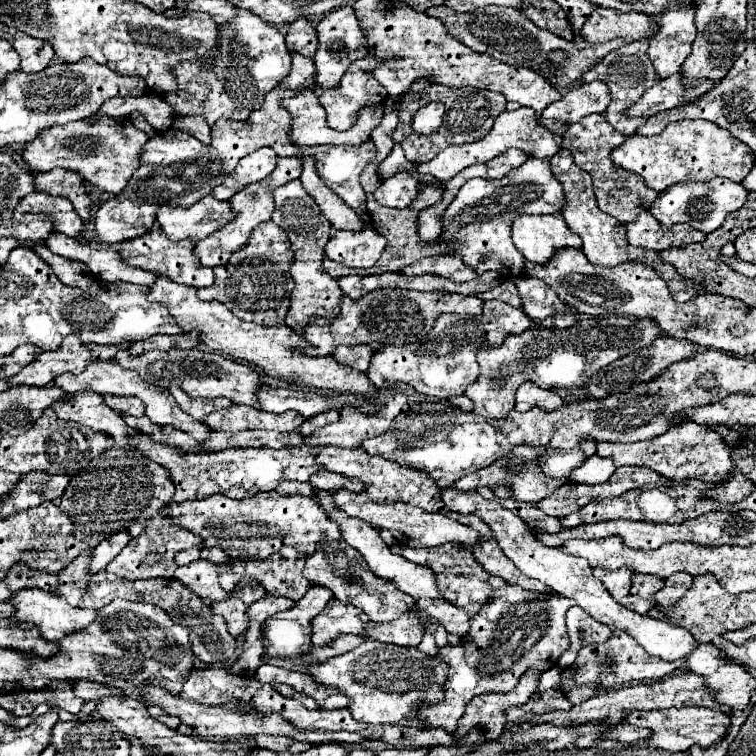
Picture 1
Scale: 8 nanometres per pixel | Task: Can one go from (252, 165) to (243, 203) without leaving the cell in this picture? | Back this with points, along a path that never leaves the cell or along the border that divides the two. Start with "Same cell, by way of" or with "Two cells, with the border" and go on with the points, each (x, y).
Two cells, with the border (230, 200), (247, 185), (258, 183), (271, 175), (275, 170), (278, 157)

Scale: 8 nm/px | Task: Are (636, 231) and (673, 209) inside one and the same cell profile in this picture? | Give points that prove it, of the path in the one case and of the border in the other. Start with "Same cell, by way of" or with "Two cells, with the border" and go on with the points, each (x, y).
Two cells, with the border (649, 210), (649, 213), (661, 225), (672, 227), (676, 224), (687, 224), (693, 227), (693, 229), (708, 234)

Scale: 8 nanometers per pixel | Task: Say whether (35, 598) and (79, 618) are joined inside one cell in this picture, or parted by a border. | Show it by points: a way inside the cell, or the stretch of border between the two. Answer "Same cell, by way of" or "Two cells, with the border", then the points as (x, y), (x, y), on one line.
Same cell, by way of (57, 610)

